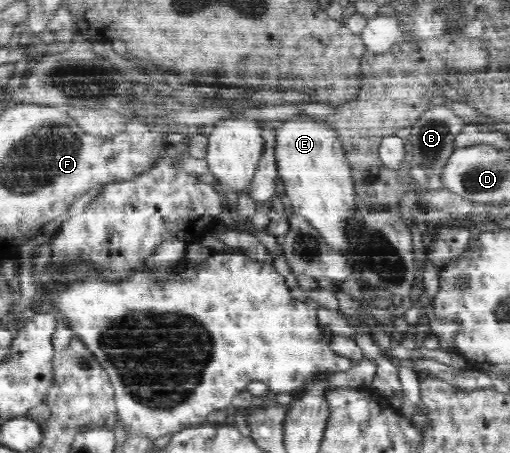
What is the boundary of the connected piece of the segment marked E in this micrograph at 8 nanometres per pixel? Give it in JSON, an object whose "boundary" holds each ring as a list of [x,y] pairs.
{"boundary":[[[286,119],[276,127],[275,156],[278,177],[285,185],[285,194],[290,199],[294,214],[301,215],[323,235],[328,246],[346,255],[349,243],[346,225],[358,214],[359,209],[351,167],[344,154],[336,130],[320,119]]]}

